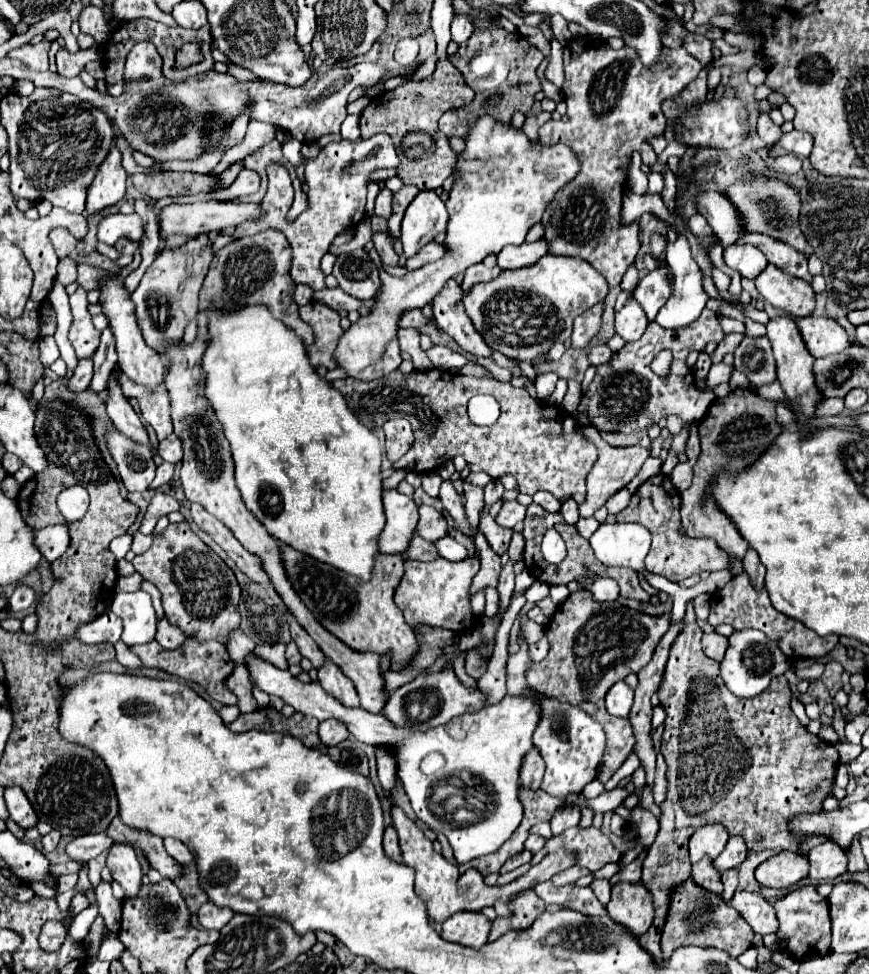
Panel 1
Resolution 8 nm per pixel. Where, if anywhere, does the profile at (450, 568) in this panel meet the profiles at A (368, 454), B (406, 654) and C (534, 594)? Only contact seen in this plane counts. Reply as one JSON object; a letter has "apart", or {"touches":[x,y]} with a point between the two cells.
{"A":"apart","B":{"touches":[394,601]},"C":"apart"}

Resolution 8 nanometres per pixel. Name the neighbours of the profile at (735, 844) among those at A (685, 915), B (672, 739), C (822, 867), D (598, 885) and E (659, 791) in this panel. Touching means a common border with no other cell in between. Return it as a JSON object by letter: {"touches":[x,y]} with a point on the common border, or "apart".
{"A":"apart","B":{"touches":[743,840]},"C":"apart","D":"apart","E":"apart"}

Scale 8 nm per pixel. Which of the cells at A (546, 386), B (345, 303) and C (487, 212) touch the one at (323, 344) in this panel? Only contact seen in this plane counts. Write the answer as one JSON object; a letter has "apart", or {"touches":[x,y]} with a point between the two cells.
{"A":"apart","B":{"touches":[325,305]},"C":{"touches":[335,348]}}

